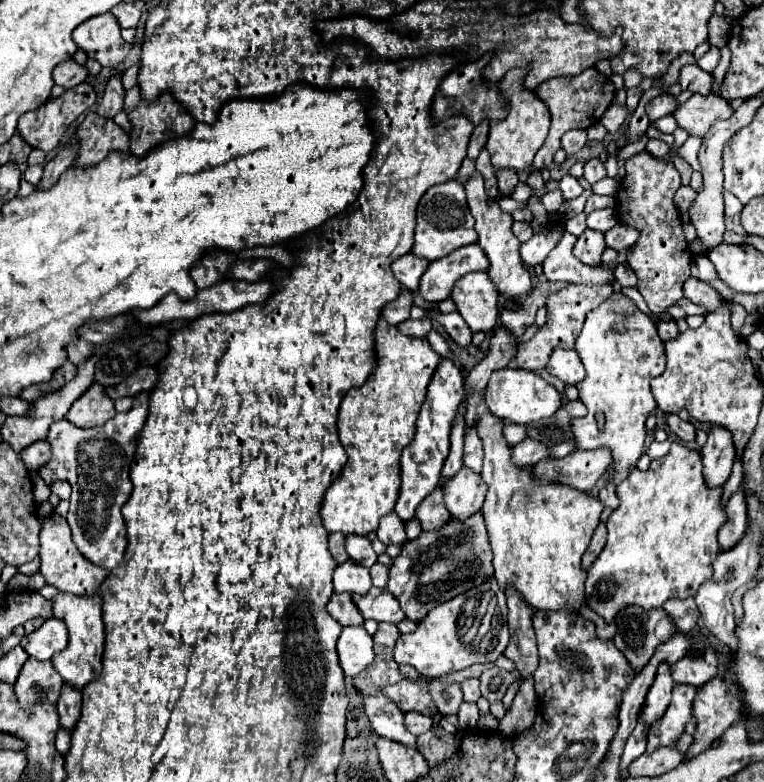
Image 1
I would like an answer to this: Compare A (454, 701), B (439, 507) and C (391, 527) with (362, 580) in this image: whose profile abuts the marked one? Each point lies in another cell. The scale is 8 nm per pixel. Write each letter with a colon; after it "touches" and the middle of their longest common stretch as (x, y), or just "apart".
A: apart
B: apart
C: apart

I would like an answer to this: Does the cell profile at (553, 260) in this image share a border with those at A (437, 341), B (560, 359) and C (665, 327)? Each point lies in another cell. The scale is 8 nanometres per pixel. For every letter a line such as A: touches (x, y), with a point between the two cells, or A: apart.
A: apart
B: apart
C: apart

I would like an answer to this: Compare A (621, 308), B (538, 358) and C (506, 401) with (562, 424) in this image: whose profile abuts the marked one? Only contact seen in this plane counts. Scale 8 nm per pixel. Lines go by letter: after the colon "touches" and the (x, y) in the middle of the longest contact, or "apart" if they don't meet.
A: touches (578, 417)
B: apart
C: touches (548, 417)

